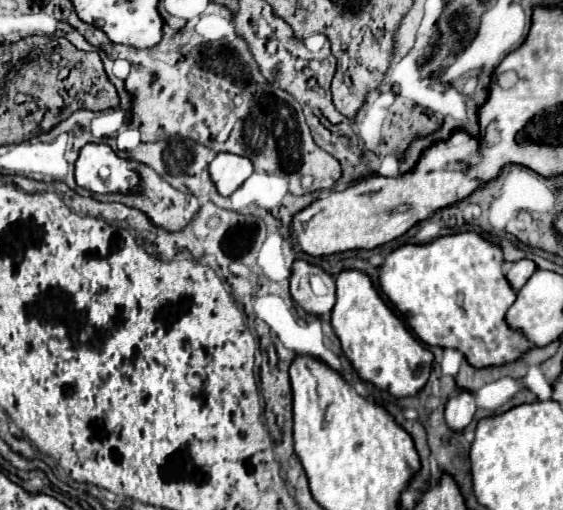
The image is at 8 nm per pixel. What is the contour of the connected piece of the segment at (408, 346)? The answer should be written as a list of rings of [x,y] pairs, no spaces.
[[[347,268],[335,276],[337,282],[337,302],[331,310],[331,326],[341,340],[343,352],[351,360],[353,368],[363,380],[373,382],[377,388],[389,394],[413,396],[417,394],[431,372],[433,354],[425,348],[407,326],[395,316],[395,312],[381,298],[379,290],[373,286],[371,276],[363,270]]]

